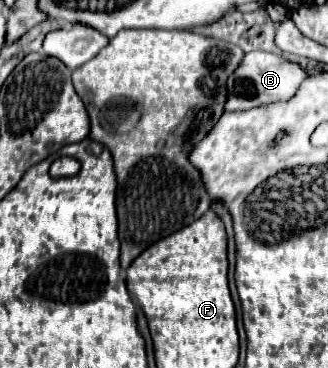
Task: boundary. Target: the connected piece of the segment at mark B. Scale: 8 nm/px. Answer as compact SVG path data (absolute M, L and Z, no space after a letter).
M251 51L241 59L241 63L233 71L233 75L229 75L227 101L223 107L225 107L225 111L237 111L237 109L253 109L263 103L285 101L285 99L293 97L293 93L299 89L299 85L305 77L307 75L299 65L285 61L281 55L265 53L265 51Z

